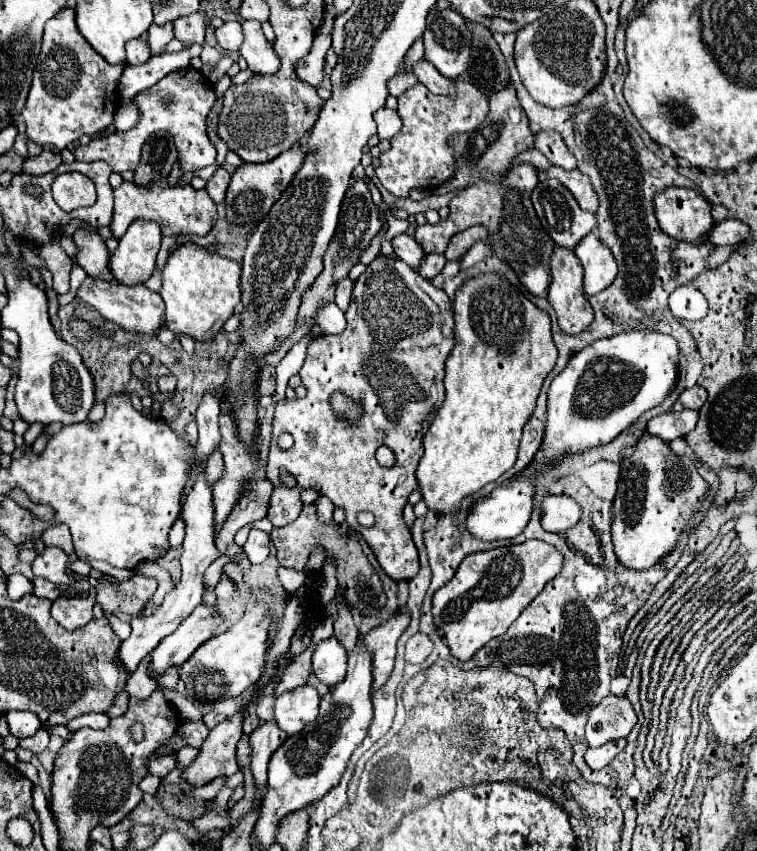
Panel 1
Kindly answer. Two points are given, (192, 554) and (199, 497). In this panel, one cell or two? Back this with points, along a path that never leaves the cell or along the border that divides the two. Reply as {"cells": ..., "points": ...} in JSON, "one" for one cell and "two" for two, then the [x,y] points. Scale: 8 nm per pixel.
{"cells":"one","points":[[200,528]]}

